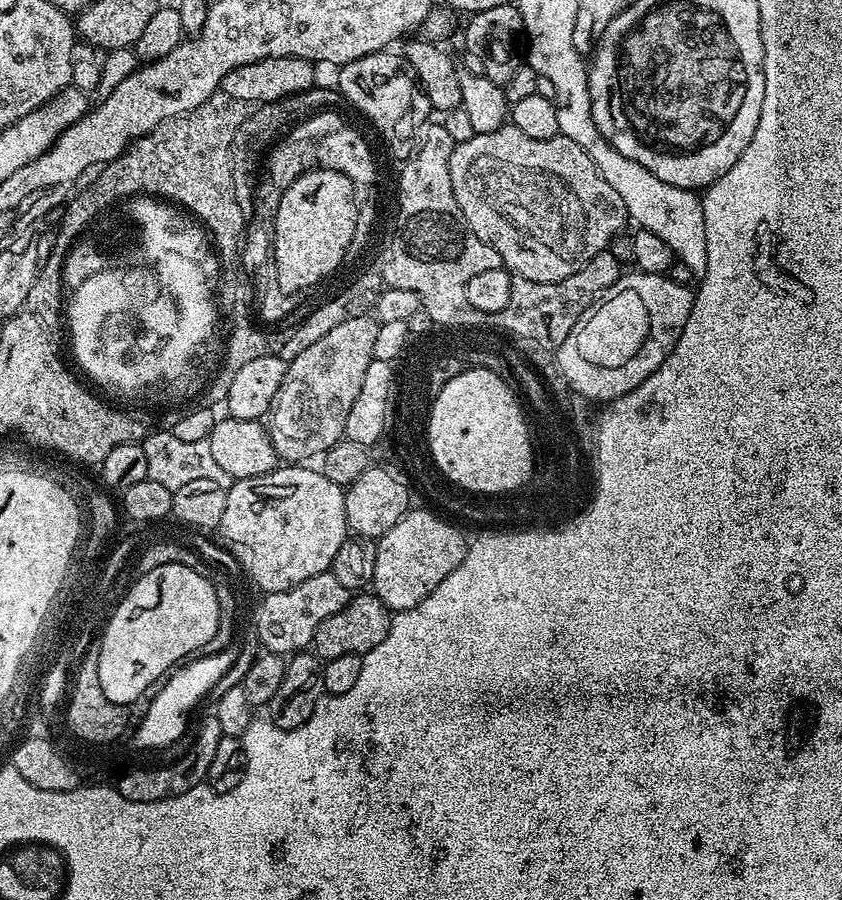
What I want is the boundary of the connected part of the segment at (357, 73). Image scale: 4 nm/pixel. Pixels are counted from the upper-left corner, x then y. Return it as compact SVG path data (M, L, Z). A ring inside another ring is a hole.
M385 50L383 52L376 52L374 55L366 55L360 59L355 59L354 62L344 64L340 69L340 84L338 83L338 91L345 101L353 109L363 108L384 132L388 133L391 141L398 145L404 145L412 137L413 128L422 116L433 115L433 108L426 98L426 94L420 89L419 83L412 74L412 67L410 62L405 60L401 53L392 53L392 50Z

